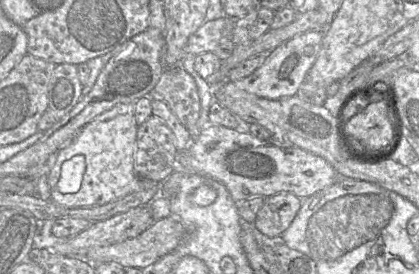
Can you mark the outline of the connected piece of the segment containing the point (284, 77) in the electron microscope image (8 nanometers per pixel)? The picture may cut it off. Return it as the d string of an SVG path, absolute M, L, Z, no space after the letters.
M310 30L298 34L269 52L264 63L250 76L235 82L226 81L215 89L225 93L245 91L270 100L295 96L304 82L308 71L316 61L323 35L324 30Z

